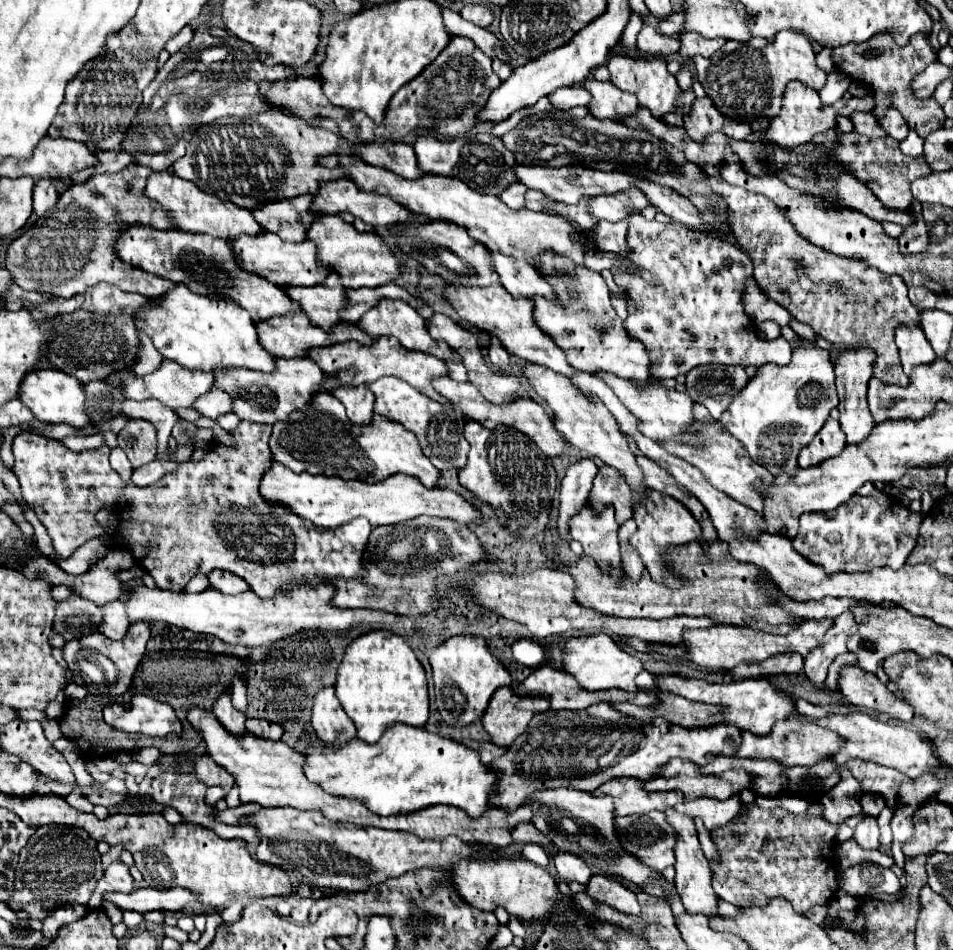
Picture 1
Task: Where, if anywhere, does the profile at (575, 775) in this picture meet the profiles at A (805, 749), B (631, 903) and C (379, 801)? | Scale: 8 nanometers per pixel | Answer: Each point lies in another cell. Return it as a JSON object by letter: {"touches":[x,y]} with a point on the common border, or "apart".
{"A":{"touches":[739,744]},"B":"apart","C":{"touches":[497,778]}}

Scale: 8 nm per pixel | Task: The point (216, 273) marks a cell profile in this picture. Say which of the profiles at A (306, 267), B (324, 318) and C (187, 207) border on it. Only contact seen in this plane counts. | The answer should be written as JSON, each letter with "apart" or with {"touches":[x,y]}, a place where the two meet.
{"A":{"touches":[249,270]},"B":{"touches":[290,297]},"C":{"touches":[200,233]}}

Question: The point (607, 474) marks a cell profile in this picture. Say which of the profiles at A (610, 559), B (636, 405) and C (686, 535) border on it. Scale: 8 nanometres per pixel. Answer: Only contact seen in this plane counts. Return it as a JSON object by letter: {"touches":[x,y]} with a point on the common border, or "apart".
{"A":{"touches":[604,507]},"B":"apart","C":{"touches":[633,508]}}

